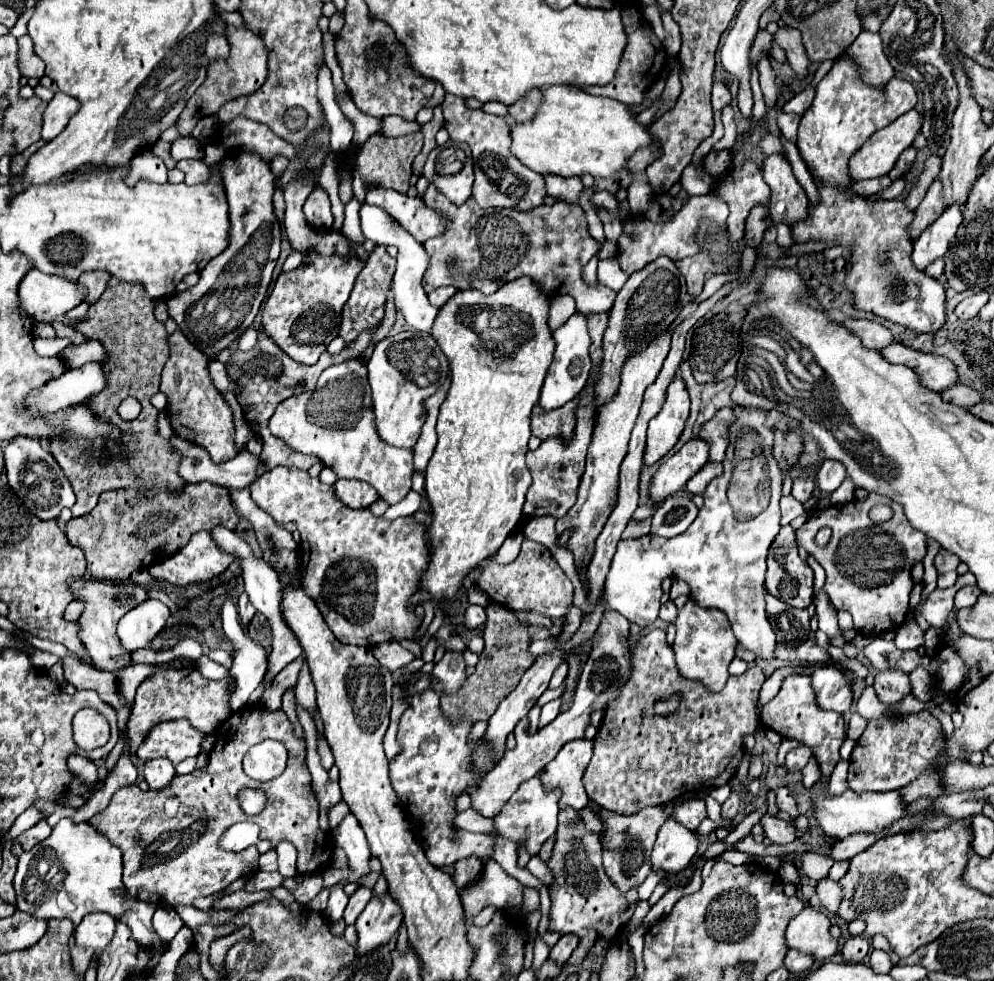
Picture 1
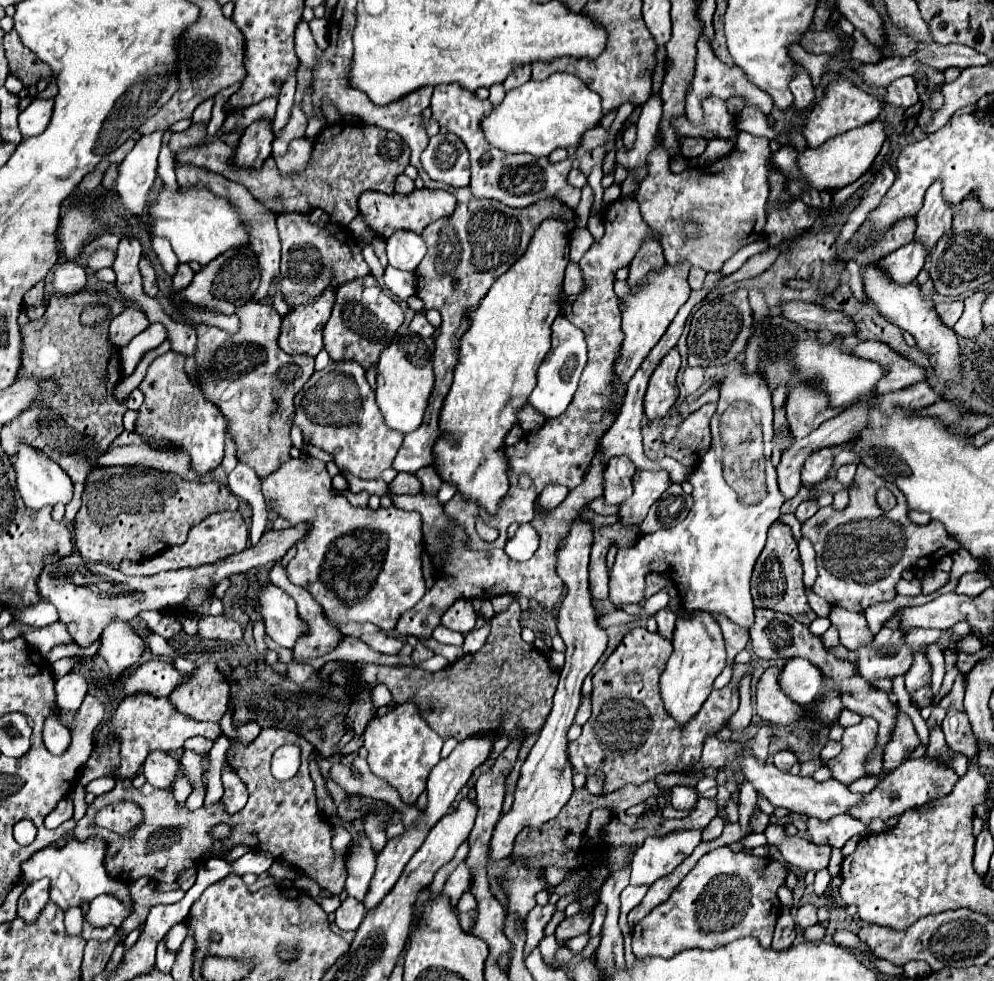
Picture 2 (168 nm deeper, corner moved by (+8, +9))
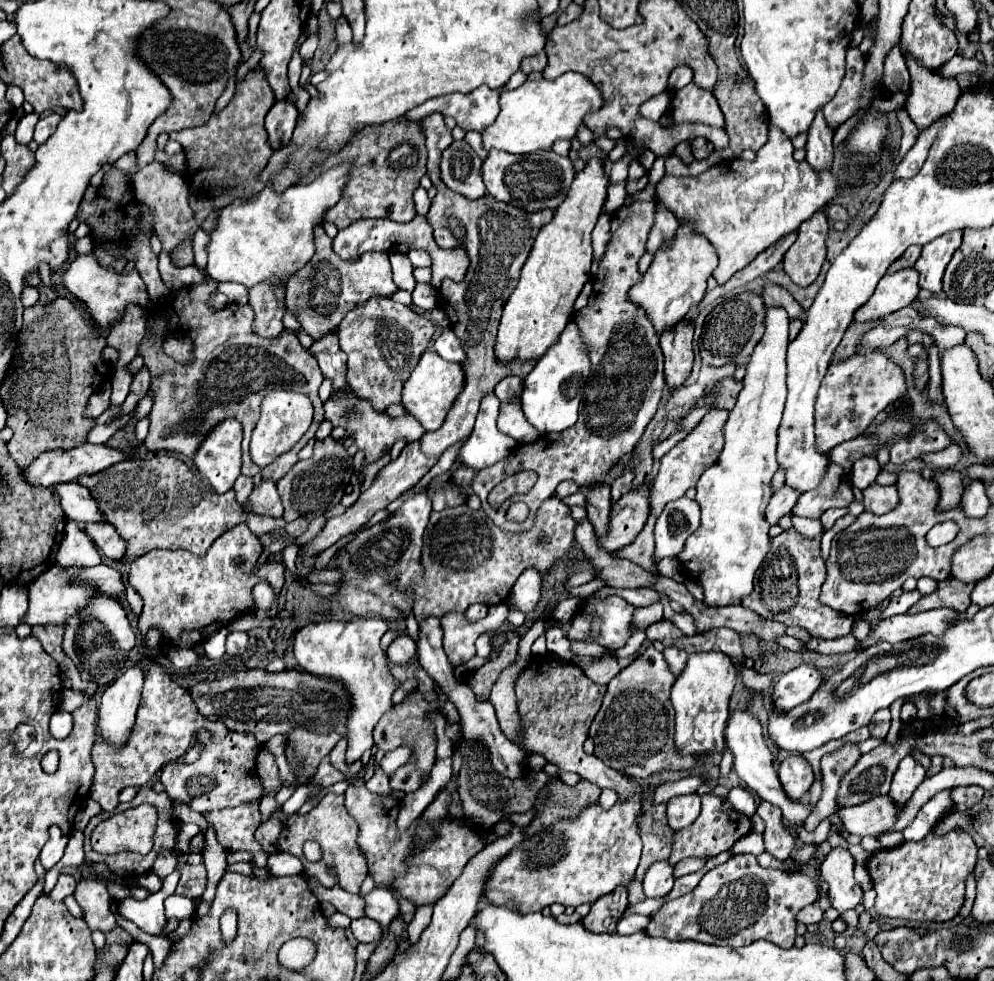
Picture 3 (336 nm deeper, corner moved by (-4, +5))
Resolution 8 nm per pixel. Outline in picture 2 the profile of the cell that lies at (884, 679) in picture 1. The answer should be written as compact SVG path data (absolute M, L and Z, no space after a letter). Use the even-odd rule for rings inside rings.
M900 712L892 742L888 742L884 750L884 768L896 770L918 748L918 744L920 744L920 738L912 726L912 720L904 712Z

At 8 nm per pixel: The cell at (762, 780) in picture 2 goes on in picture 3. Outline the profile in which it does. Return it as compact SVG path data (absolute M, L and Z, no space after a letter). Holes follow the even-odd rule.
M734 710L730 714L728 726L726 726L726 744L728 744L728 748L734 754L734 770L736 770L736 774L748 784L748 788L754 794L758 794L762 800L766 800L766 802L770 802L770 804L774 804L774 806L778 806L782 810L784 824L786 826L794 826L796 828L795 833L802 842L805 844L822 843L827 839L831 826L828 818L823 820L813 832L802 829L804 818L810 814L810 804L802 804L800 800L792 800L784 792L784 788L780 786L780 778L778 778L778 774L776 774L774 766L772 766L772 752L766 746L764 736L762 736L762 726L760 726L758 718L752 712Z

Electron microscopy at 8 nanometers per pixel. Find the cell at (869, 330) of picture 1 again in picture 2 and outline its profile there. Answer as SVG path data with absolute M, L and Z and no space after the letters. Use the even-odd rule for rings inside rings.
M792 300L792 302L780 302L780 310L786 320L800 324L808 332L830 330L840 336L856 332L856 326L852 324L852 320L846 318L842 312L832 312L832 310L826 310L818 304Z

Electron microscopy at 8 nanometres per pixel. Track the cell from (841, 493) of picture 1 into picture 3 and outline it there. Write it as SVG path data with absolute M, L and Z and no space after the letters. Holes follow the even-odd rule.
M874 456L860 458L860 460L854 462L854 466L852 466L852 470L850 470L850 482L852 482L856 488L864 490L864 488L868 488L868 486L876 480L876 476L880 474L880 470L882 470L882 468L880 468L880 464L876 462Z

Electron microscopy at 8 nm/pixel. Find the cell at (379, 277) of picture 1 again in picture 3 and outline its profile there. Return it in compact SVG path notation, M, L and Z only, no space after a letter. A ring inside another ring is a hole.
M374 296L352 308L338 326L340 348L348 354L348 386L362 398L368 398L378 410L400 404L400 386L416 366L420 354L428 348L434 324L412 312L404 304L396 304L388 296Z

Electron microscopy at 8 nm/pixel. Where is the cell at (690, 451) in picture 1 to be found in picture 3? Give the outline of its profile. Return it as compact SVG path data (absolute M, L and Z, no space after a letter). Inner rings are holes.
M644 482L634 490L626 492L612 506L610 530L604 542L600 542L600 546L612 554L632 544L636 536L642 532L648 516L650 516L650 484Z

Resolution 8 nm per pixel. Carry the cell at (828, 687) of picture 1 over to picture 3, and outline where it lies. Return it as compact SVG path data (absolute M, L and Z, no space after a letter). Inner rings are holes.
M800 664L774 684L772 702L782 710L792 710L802 702L808 702L822 684L824 674L814 664Z

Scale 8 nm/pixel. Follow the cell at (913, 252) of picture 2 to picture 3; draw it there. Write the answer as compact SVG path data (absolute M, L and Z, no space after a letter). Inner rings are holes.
M904 268L894 274L886 274L878 282L872 298L860 310L856 310L856 320L866 322L884 318L886 314L908 306L918 296L918 292L918 270Z

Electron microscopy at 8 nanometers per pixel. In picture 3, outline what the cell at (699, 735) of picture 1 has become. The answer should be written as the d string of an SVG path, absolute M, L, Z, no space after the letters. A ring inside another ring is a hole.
M652 644L630 666L620 670L620 674L616 674L608 682L608 690L606 690L602 708L590 726L590 738L594 740L594 756L600 758L606 766L610 766L622 774L628 774L636 780L648 778L662 770L692 770L700 760L708 758L708 754L684 756L676 750L674 708L670 704L670 688L672 688L674 680L676 680L676 674L672 674L668 662L664 660L664 654L658 652Z

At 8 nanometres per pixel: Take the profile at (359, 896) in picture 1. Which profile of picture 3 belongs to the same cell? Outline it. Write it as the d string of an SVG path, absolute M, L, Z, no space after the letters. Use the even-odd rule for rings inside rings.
M366 916L352 920L350 930L358 942L378 942L382 938L382 926Z

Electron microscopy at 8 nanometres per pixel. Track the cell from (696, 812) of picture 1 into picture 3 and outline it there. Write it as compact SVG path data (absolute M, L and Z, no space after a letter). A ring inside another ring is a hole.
M688 794L688 796L668 800L668 824L674 830L682 830L690 826L698 818L698 814L700 814L698 794Z

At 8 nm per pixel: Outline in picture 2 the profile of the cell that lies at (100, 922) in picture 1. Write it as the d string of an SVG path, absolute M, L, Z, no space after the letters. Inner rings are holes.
M102 894L100 898L94 898L90 902L90 910L86 914L86 920L92 926L108 926L108 924L120 926L124 922L124 918L128 918L128 916L130 916L130 910L128 910L128 906L124 906L120 902L120 898L112 898L108 894Z

